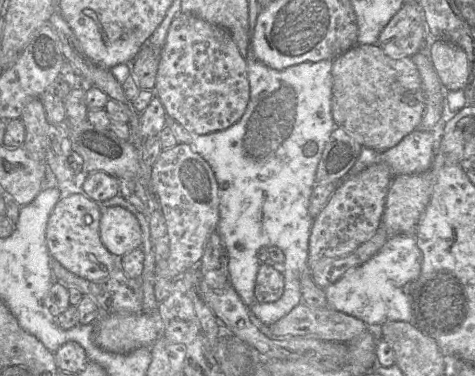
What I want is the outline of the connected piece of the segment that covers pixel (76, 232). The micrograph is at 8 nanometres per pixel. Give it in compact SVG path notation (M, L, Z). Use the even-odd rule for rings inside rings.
M84 194L60 198L47 223L46 242L52 259L70 272L90 281L107 277L120 265L120 258L111 254L100 238L101 205Z

